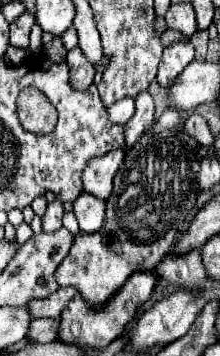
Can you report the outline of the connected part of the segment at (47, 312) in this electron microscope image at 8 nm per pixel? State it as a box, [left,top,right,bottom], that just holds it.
[27,288,77,318]

